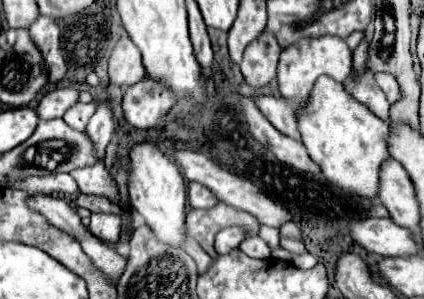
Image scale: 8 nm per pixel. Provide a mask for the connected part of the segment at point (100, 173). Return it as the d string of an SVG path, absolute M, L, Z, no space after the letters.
M97 162L97 164L87 166L87 168L77 168L75 172L71 172L71 176L77 180L79 192L83 192L83 194L107 196L107 198L111 198L113 202L121 204L117 186L115 186L111 174L105 170L103 162Z

